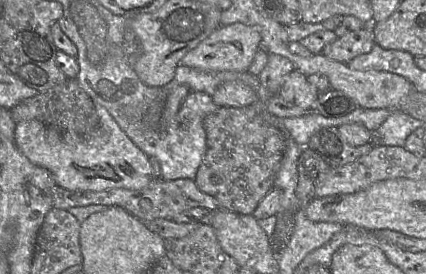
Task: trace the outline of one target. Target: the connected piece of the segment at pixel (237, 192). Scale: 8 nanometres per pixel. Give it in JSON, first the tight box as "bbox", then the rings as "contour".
{"bbox":[194,104,285,214],"contour":[[[255,104],[219,107],[204,118],[203,127],[206,133],[206,152],[194,180],[197,187],[215,197],[222,209],[239,214],[253,214],[260,201],[274,187],[274,180],[285,151],[284,134],[263,119],[261,109]]]}

